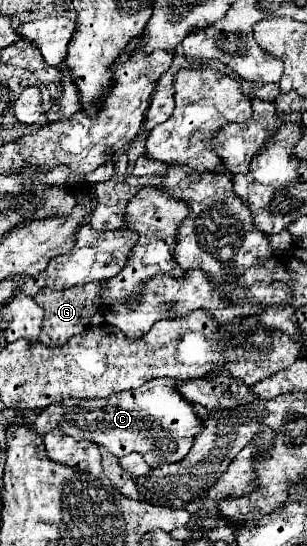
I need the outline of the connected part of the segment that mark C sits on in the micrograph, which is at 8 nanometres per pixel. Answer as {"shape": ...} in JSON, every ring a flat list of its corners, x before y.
{"shape":[[154,378,142,388,112,394,108,398,68,398,44,408,32,424,32,430,36,430,38,434,46,434,48,430,60,428,64,430,64,434,76,440,90,440,98,446,104,446,118,458,130,452,138,452,152,468,164,462,180,462,190,452,194,436,200,432,202,424,194,412,192,402,188,402,176,390,178,384,180,382,172,378]]}

